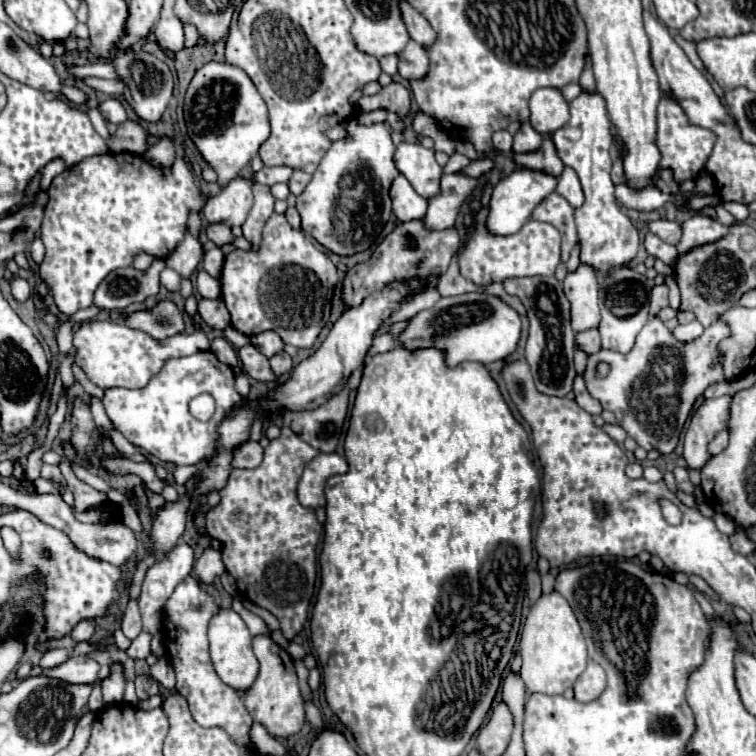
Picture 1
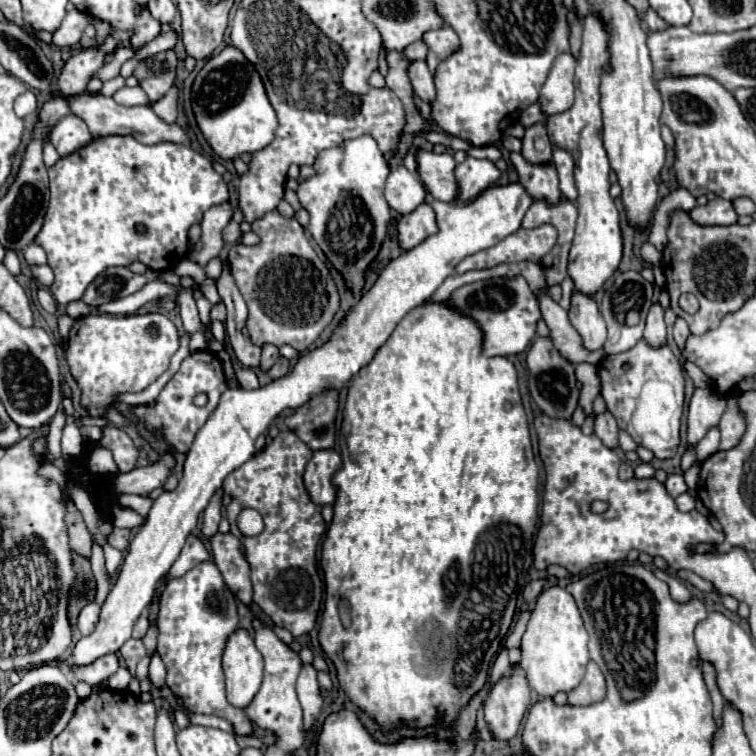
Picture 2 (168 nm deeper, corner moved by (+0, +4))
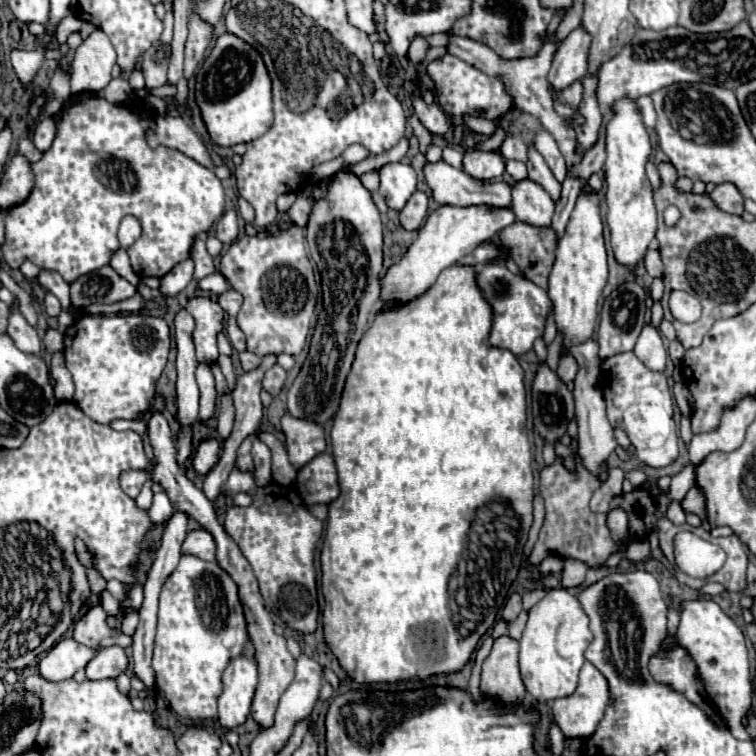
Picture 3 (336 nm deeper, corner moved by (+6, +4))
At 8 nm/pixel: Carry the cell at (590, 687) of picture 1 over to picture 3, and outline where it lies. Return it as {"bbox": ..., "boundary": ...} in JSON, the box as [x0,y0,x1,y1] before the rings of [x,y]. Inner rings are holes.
{"bbox":[552,661,608,739],"boundary":[[[586,661],[580,669],[580,679],[578,679],[576,691],[570,697],[562,697],[552,703],[552,717],[566,737],[586,739],[596,731],[606,705],[608,705],[608,683],[606,683],[604,675],[590,661]]]}

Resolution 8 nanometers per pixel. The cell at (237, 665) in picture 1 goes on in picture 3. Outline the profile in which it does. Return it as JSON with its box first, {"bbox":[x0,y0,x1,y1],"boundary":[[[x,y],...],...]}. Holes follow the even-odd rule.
{"bbox":[218,655,258,729],"boundary":[[[240,655],[234,657],[222,675],[222,695],[218,697],[218,721],[222,727],[232,729],[246,721],[254,689],[258,683],[256,661]]]}

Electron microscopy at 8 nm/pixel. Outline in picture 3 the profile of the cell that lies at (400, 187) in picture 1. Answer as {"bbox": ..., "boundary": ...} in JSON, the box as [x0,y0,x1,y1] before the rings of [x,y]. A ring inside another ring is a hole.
{"bbox":[380,163,416,211],"boundary":[[[388,163],[380,169],[380,189],[390,209],[400,211],[416,191],[416,173],[406,163]]]}

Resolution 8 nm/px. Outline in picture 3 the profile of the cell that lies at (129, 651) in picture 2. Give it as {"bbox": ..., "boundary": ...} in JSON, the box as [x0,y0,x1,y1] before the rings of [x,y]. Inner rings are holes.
{"bbox":[74,603,132,649],"boundary":[[[102,603],[88,605],[86,615],[80,621],[76,621],[76,625],[74,625],[74,639],[84,645],[100,645],[100,647],[118,643],[120,647],[128,649],[132,645],[132,637],[124,635],[122,631],[112,633],[106,627],[106,611],[104,611]]]}

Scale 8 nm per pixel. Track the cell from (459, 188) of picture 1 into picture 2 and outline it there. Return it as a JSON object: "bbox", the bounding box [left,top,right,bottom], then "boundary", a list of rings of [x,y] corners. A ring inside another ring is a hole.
{"bbox":[456,157,500,203],"boundary":[[[468,157],[464,163],[456,165],[456,179],[460,187],[458,201],[466,203],[468,199],[476,199],[484,189],[494,185],[500,175],[500,169],[492,161]]]}

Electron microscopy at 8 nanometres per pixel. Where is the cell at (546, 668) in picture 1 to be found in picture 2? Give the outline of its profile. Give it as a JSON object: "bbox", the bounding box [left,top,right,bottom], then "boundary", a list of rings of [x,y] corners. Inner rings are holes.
{"bbox":[520,585,588,697],"boundary":[[[558,585],[548,587],[538,597],[522,637],[520,667],[526,671],[530,687],[540,697],[554,697],[560,691],[570,693],[582,681],[588,661],[588,631],[582,623],[576,601],[566,589]]]}

